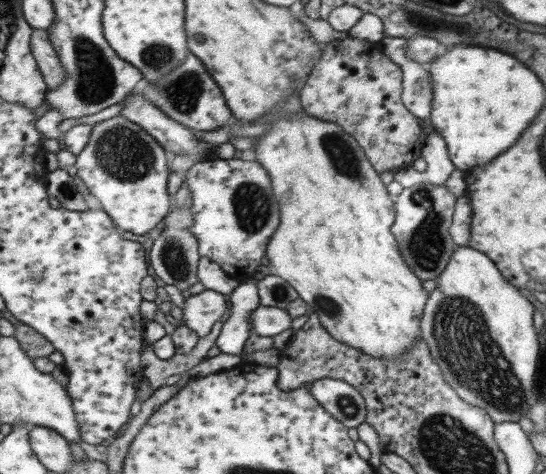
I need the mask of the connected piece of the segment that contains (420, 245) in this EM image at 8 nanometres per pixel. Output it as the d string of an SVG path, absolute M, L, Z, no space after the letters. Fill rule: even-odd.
M422 183L405 188L396 198L396 220L391 231L400 245L400 253L406 265L412 269L417 278L425 280L438 279L442 275L448 260L452 258L458 245L450 235L450 224L456 206L454 194L445 184Z

